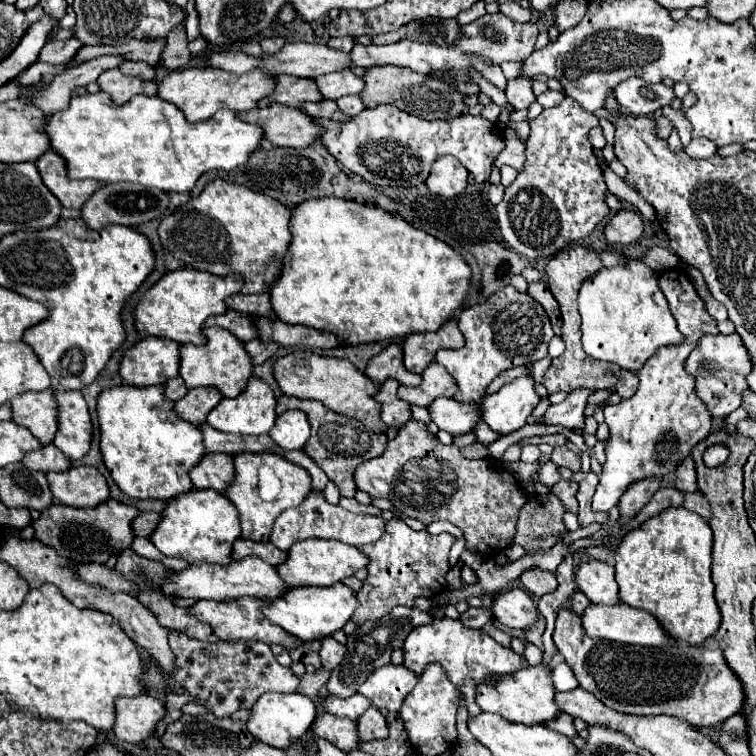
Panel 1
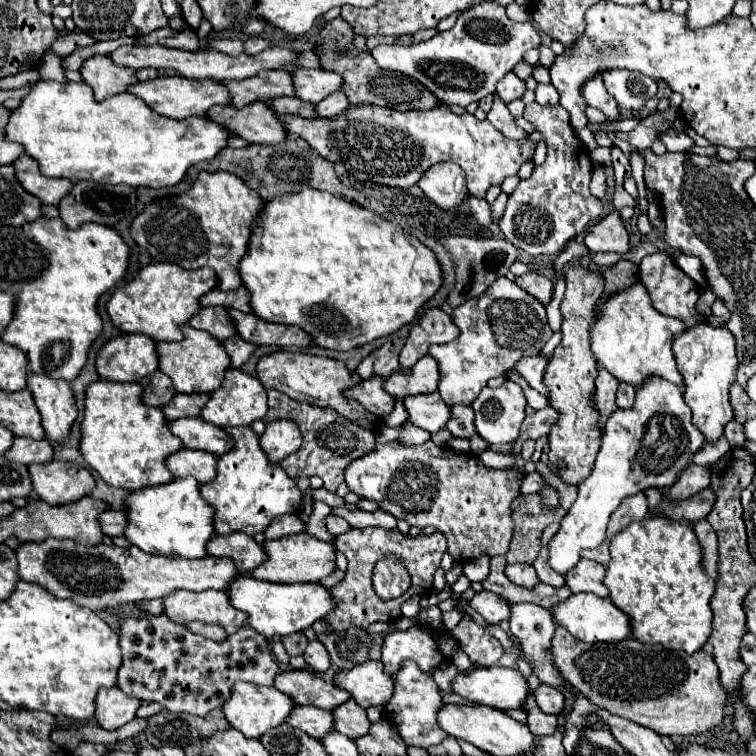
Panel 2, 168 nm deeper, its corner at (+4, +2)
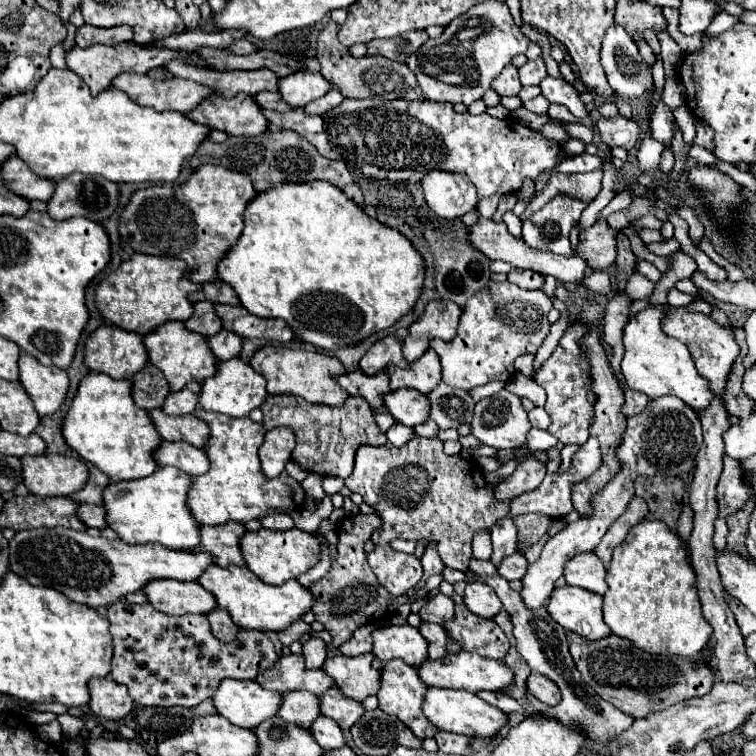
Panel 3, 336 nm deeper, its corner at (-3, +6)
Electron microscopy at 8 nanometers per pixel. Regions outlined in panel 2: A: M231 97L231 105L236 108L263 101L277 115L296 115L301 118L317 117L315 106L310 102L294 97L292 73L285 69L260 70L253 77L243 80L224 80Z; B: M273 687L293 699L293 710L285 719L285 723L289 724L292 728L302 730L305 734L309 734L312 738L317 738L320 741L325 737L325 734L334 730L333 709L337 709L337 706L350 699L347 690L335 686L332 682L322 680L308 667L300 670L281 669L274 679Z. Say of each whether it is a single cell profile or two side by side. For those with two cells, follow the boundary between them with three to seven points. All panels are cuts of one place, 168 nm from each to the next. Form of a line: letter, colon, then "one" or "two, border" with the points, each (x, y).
A: two, border (293, 97), (285, 95), (268, 99), (265, 102)
B: two, border (294, 705), (316, 705), (331, 711)

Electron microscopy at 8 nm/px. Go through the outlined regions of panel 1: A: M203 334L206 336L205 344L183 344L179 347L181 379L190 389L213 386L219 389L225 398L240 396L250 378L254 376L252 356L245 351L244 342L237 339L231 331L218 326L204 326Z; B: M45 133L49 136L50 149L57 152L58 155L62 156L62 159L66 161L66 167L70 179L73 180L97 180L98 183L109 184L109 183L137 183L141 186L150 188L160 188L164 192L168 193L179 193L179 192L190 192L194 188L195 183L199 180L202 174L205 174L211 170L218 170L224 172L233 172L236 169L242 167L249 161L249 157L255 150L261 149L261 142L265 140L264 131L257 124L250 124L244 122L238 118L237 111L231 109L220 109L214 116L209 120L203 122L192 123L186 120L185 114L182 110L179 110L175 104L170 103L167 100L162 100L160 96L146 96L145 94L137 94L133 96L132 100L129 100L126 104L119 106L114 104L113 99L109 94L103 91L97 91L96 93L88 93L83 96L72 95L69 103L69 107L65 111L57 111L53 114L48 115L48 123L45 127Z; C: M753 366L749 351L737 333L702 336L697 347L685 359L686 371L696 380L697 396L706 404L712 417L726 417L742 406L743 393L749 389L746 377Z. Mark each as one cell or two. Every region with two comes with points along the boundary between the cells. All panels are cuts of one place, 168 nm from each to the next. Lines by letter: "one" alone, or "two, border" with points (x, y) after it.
A: one
B: one
C: one

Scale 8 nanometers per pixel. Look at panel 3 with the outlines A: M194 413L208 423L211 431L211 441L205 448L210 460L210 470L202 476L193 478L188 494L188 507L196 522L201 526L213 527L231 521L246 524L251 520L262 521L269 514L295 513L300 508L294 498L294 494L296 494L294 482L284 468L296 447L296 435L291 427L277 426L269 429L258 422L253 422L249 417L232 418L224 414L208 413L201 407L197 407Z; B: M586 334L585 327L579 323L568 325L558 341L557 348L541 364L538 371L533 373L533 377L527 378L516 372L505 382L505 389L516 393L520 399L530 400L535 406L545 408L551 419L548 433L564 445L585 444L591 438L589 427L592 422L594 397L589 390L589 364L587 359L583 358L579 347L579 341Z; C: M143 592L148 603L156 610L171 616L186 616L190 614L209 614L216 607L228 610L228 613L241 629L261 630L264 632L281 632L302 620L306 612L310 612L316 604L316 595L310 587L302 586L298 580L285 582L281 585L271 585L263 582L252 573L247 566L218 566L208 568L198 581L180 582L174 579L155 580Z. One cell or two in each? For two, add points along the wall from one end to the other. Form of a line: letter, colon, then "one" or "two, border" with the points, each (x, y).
A: two, border (268, 428), (258, 449), (261, 469), (269, 477), (275, 477), (284, 471)
B: two, border (533, 377), (543, 388), (546, 395), (543, 406)
C: two, border (196, 581), (213, 595), (217, 606)

